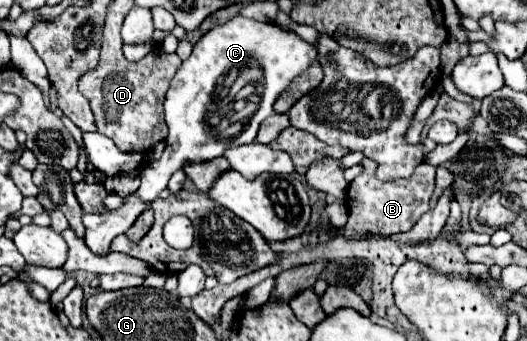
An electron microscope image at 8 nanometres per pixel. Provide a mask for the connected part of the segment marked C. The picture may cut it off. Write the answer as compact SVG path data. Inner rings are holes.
M233 17L231 21L213 27L193 45L193 53L187 61L181 63L177 75L171 81L171 87L165 97L165 121L169 127L167 147L163 157L151 161L141 173L141 187L135 191L135 197L147 201L151 205L161 191L167 187L169 177L183 167L187 161L209 161L213 157L223 155L227 147L243 145L255 141L257 129L265 117L273 113L273 103L277 97L291 85L291 81L301 75L309 65L317 59L317 47L301 39L295 31L285 31L279 25L255 21L247 17ZM221 121L229 121L229 125L221 127Z

